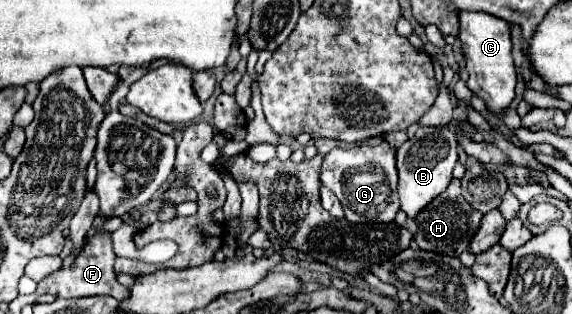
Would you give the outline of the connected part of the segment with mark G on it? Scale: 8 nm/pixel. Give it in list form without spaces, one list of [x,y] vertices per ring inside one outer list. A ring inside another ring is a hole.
[[[387,141],[377,147],[357,143],[349,149],[329,151],[323,159],[321,183],[337,195],[349,223],[389,223],[399,211],[395,147]]]

